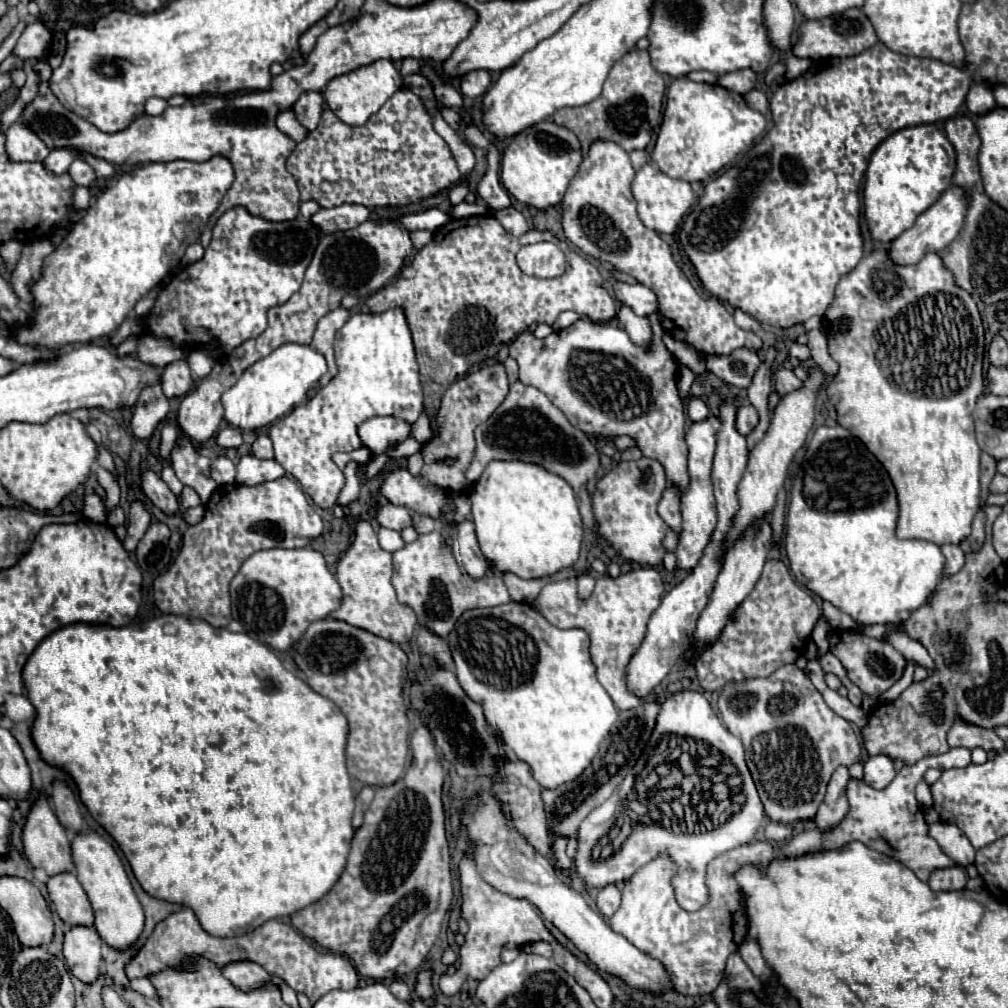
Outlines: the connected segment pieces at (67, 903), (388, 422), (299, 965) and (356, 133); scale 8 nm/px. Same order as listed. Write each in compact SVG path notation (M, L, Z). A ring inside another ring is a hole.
M73 872L49 876L47 892L65 926L93 926L93 908Z
M375 416L375 418L361 422L357 432L359 432L361 442L375 452L375 464L369 464L365 478L363 478L365 482L369 482L379 474L379 470L387 470L387 472L391 470L389 456L385 456L385 450L389 450L393 442L403 442L409 436L411 426L397 418Z
M183 908L179 912L169 914L165 920L161 920L155 926L155 930L151 932L151 936L147 938L147 942L129 960L129 964L125 966L125 974L129 978L143 978L143 976L149 976L153 972L167 968L167 966L181 964L183 956L189 956L189 954L201 954L201 956L209 958L211 962L215 962L219 968L227 962L253 960L253 962L261 964L269 974L281 976L295 992L307 994L307 998L311 1002L317 1002L323 994L327 994L329 990L335 990L335 988L353 990L359 982L355 968L351 966L349 960L345 960L345 956L317 952L303 936L299 936L299 932L293 926L289 926L281 920L269 920L263 926L259 926L243 936L215 938L201 928L201 924L191 908Z
M399 88L363 126L347 126L331 110L325 110L321 114L319 126L309 132L287 158L287 170L297 180L301 200L313 200L321 208L333 208L345 202L363 204L367 208L407 206L443 188L455 186L463 178L447 142L433 128L433 112L411 88ZM325 160L335 160L337 180L333 184L321 176L321 164Z

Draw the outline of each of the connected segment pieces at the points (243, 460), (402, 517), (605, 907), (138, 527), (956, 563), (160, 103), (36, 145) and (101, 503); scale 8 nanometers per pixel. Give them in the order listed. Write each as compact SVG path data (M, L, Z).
M245 454L237 462L235 482L245 484L245 486L253 486L253 484L281 478L283 474L285 474L285 470L275 460L259 460L253 454Z
M388 502L377 507L377 522L383 527L401 531L411 526L411 510L407 506L393 506Z
M605 886L603 890L599 890L599 896L597 896L597 908L603 916L613 916L615 910L619 908L621 904L621 892L617 890L617 886Z
M133 502L131 504L131 512L129 512L129 522L127 522L127 536L123 540L123 548L127 552L135 552L139 540L143 538L145 530L151 524L151 514L145 510L143 504Z
M949 544L949 546L943 546L941 552L943 552L943 556L945 556L945 568L943 568L941 578L947 578L947 576L957 574L957 572L961 570L961 566L965 564L965 554L963 554L963 550L961 550L959 546Z
M149 98L147 104L145 104L147 114L151 114L151 116L155 116L155 114L163 114L163 110L165 110L167 106L169 106L169 104L167 104L167 100L163 100L163 98Z
M19 120L7 130L7 154L19 162L43 162L49 156L47 144L29 128L27 122Z
M87 494L85 496L85 508L83 508L83 514L93 520L93 522L105 522L105 500L99 496L99 494Z

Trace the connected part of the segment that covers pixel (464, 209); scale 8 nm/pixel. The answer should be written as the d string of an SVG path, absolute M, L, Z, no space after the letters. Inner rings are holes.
M459 202L453 208L451 218L461 220L461 218L471 218L471 216L483 216L483 214L487 214L485 206L481 206L481 204L469 204L469 202Z

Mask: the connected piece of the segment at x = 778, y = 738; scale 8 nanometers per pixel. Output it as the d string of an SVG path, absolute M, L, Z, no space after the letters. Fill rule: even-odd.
M795 664L781 666L767 678L729 682L719 694L719 712L729 732L743 742L745 760L755 780L759 798L765 814L773 822L793 824L797 820L813 820L823 802L833 770L841 764L851 766L861 762L861 740L856 729L823 702L809 676L805 676L805 672L801 672Z

